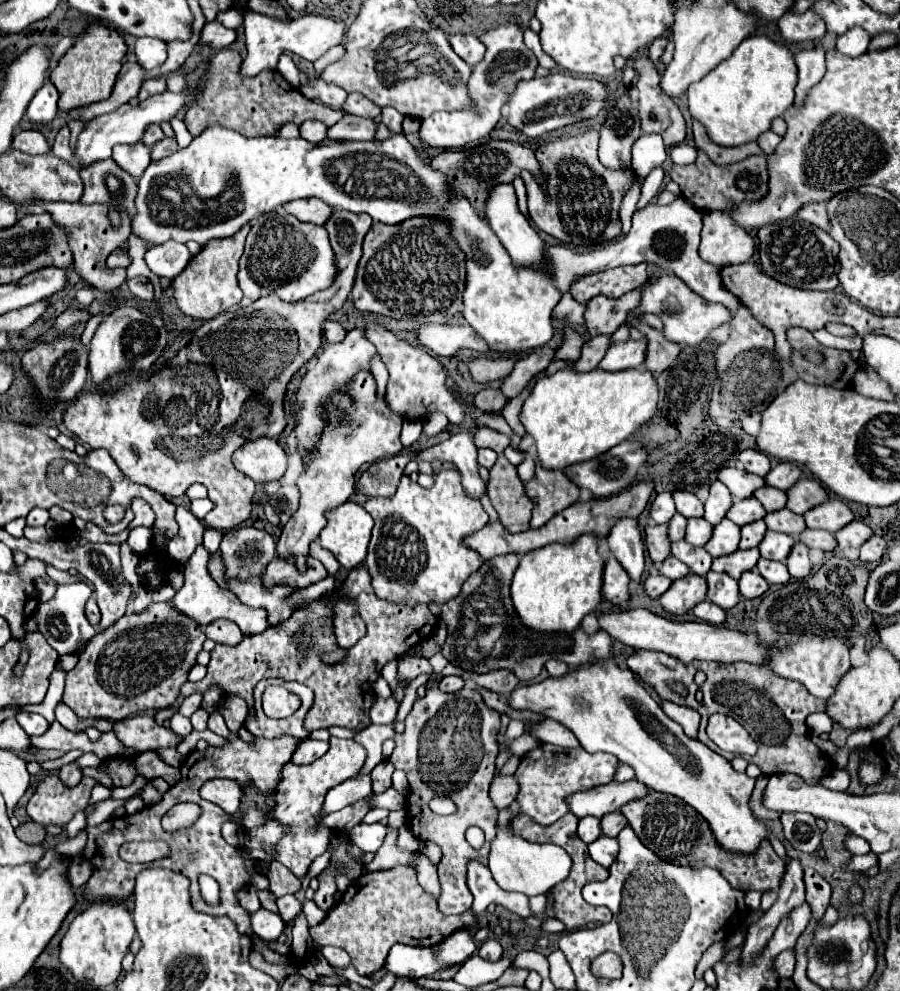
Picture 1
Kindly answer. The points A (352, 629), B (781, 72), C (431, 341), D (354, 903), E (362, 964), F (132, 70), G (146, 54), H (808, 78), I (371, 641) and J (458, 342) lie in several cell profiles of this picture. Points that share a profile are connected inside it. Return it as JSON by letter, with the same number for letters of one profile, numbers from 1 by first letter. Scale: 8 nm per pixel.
{"A":1,"B":2,"C":3,"D":4,"E":4,"F":5,"G":6,"H":7,"I":8,"J":3}

